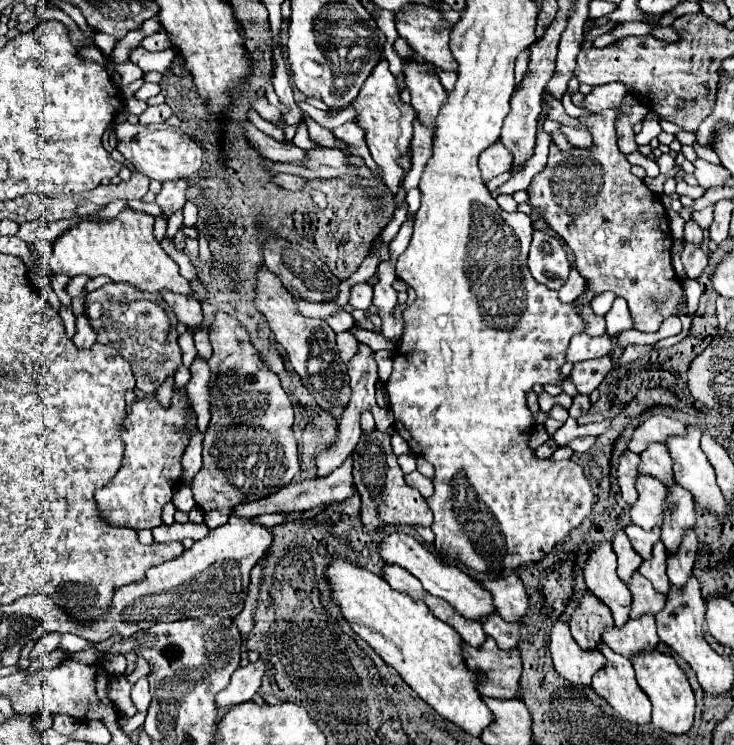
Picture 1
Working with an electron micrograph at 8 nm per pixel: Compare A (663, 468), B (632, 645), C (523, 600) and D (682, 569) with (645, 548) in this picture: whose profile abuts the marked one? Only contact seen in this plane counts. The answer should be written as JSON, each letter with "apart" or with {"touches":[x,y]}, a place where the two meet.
{"A":"apart","B":"apart","C":"apart","D":"apart"}

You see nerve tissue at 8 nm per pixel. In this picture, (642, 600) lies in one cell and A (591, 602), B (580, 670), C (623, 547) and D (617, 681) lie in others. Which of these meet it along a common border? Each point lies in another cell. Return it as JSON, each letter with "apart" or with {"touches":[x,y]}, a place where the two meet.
{"A":"apart","B":"apart","C":{"touches":[631,577]},"D":"apart"}

